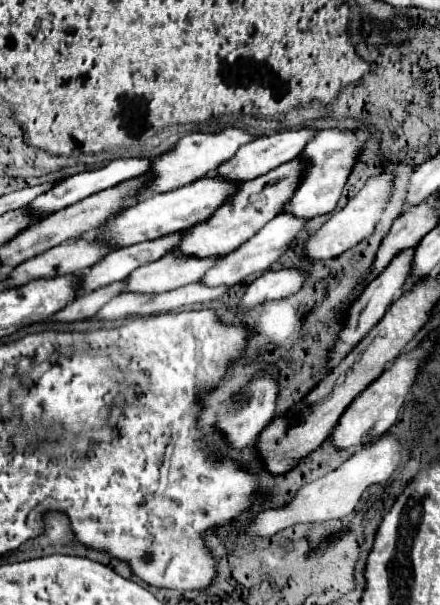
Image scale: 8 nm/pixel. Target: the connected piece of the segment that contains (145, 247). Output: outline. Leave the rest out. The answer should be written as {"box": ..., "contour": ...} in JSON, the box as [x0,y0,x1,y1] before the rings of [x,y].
{"box":[83,231,181,291],"contour":[[[173,231],[169,235],[161,235],[161,239],[151,239],[145,243],[137,243],[133,247],[123,247],[113,251],[111,255],[103,257],[99,263],[95,263],[85,271],[83,291],[93,291],[97,287],[121,281],[129,275],[129,271],[135,271],[145,263],[161,259],[163,255],[169,253],[169,247],[177,243],[177,235],[181,235],[181,231]]]}

